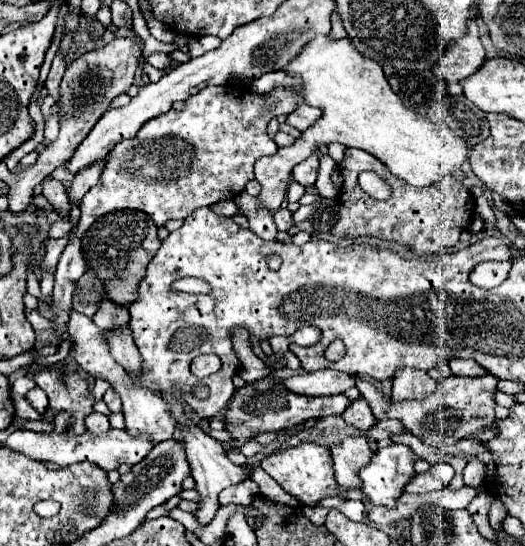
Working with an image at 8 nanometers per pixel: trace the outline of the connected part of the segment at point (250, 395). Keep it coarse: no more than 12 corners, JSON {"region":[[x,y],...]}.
{"region":[[272,376],[246,384],[226,412],[240,448],[252,434],[340,416],[346,394],[310,398]]}

